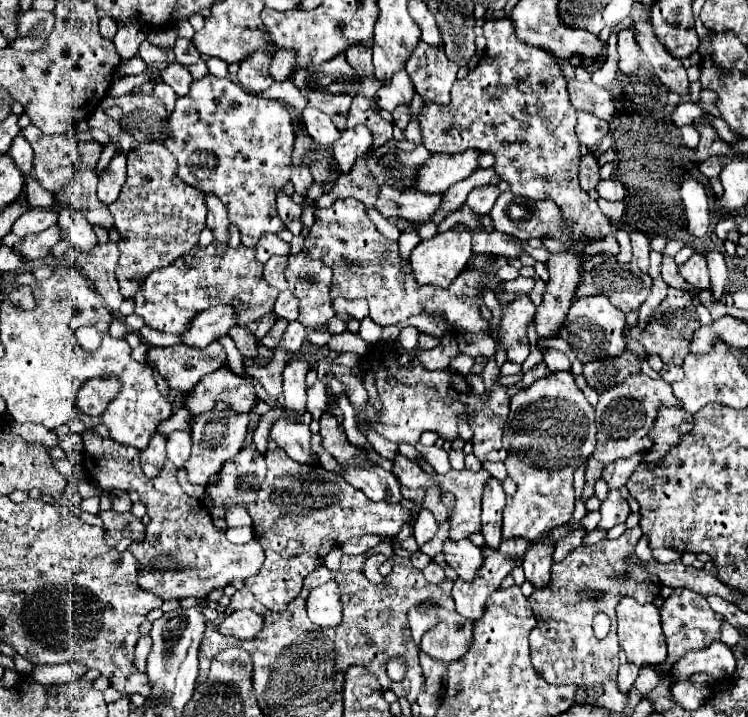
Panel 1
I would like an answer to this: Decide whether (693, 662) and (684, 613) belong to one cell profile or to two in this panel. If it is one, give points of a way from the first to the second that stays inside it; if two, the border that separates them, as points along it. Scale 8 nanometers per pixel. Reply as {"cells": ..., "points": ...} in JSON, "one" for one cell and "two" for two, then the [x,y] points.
{"cells":"two","points":[[669,678],[673,673],[674,665],[682,657],[685,657],[689,652],[705,649],[712,645],[712,643],[717,642],[717,640],[721,640]]}

